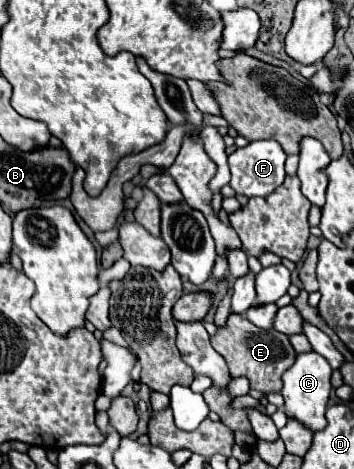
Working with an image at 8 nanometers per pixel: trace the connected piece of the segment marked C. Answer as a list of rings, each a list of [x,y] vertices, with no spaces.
[[[315,351],[297,355],[293,367],[283,373],[283,391],[281,393],[285,397],[285,405],[283,405],[285,415],[303,423],[303,427],[307,427],[313,433],[325,429],[325,423],[327,423],[325,409],[327,409],[327,401],[331,395],[329,379],[331,379],[331,367],[329,367],[327,359],[323,359]]]

